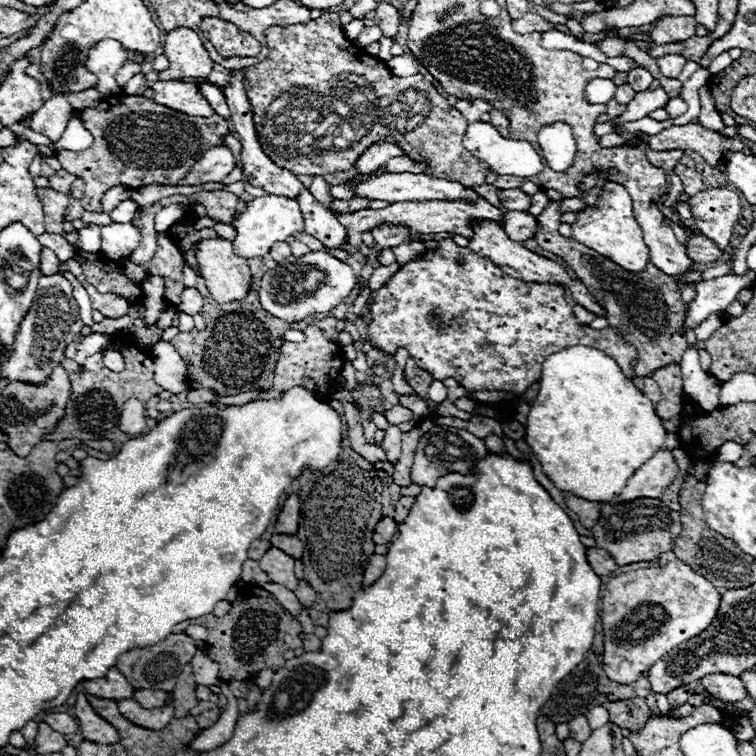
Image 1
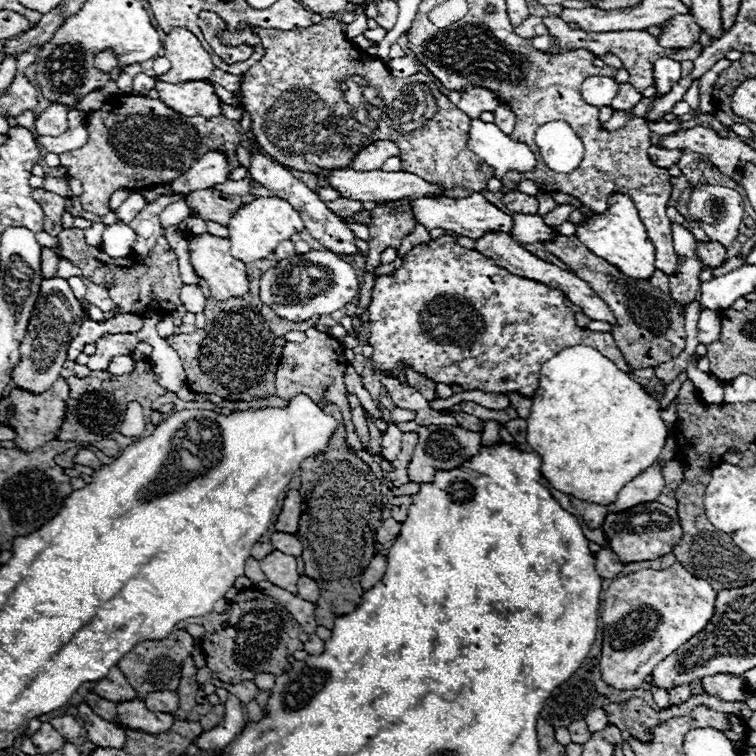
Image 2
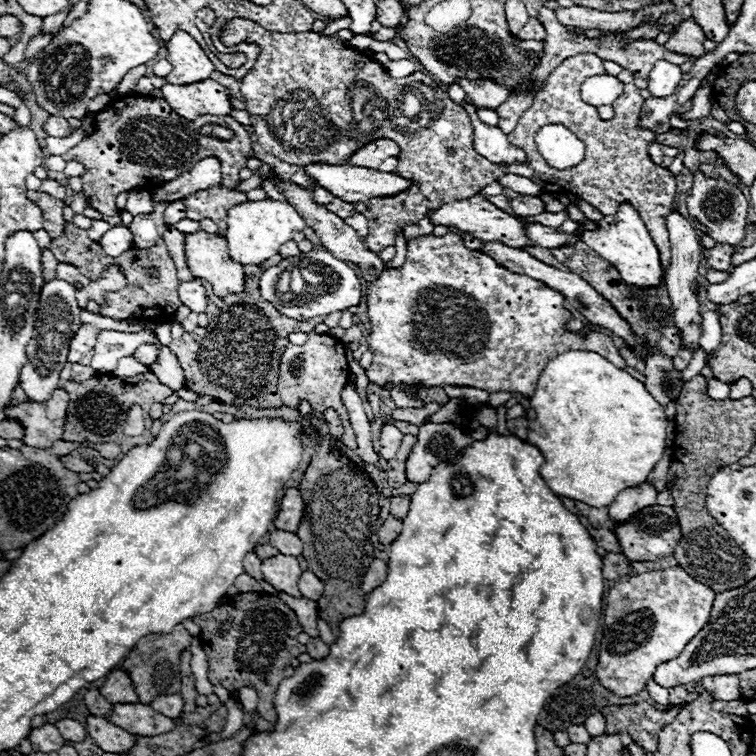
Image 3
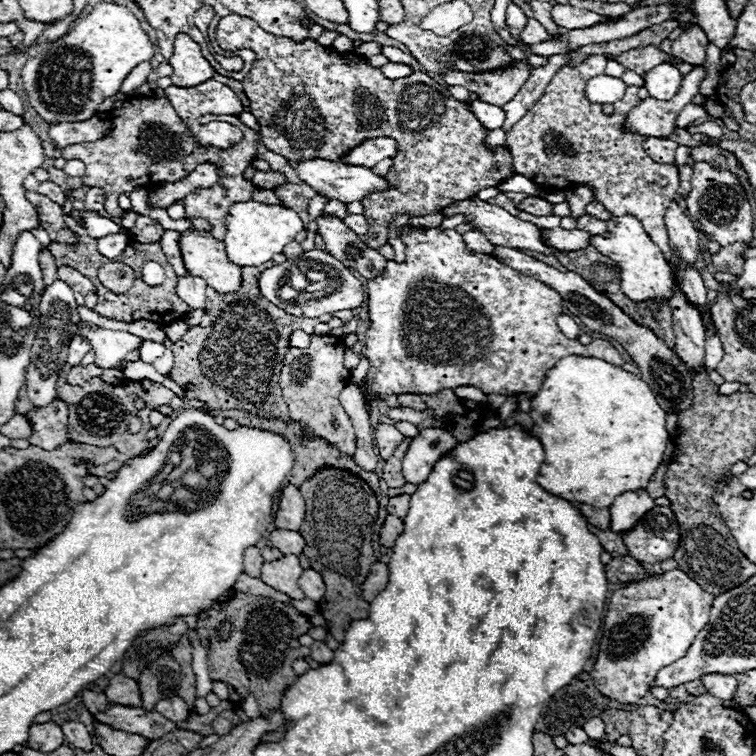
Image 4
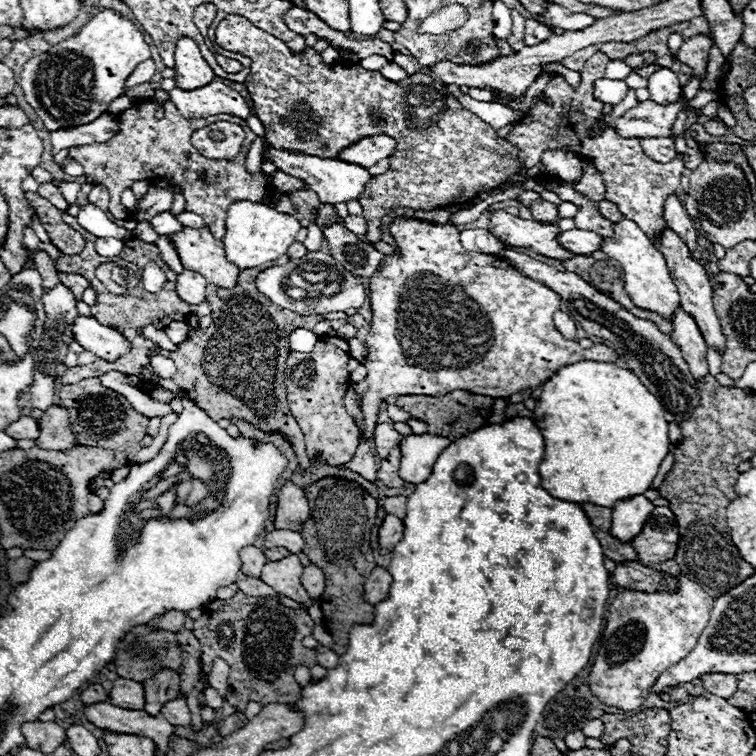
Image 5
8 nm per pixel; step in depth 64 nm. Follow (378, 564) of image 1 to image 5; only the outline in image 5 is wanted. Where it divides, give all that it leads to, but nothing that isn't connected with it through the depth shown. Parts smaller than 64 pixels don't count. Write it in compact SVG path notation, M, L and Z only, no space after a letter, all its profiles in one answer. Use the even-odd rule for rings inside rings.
M376 566L374 572L366 578L366 588L364 588L366 602L370 602L372 606L382 602L386 598L386 592L390 590L390 584L392 584L390 572L382 566Z

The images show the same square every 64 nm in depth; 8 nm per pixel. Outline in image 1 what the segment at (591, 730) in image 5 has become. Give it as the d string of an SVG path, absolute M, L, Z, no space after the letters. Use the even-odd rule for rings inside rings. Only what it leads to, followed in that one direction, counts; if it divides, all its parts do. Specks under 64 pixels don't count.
M602 706L592 708L592 710L586 714L586 718L588 718L590 730L598 730L598 728L602 728L604 724L610 722L610 720L608 720L608 712L606 712L606 708L602 708Z

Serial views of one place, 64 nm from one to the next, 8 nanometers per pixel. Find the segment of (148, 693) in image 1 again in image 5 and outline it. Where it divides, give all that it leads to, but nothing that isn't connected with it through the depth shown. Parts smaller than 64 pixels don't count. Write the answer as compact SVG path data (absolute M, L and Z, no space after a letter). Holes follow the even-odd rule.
M176 698L170 700L162 706L162 716L166 716L166 720L172 726L188 726L190 724L190 710L184 698Z

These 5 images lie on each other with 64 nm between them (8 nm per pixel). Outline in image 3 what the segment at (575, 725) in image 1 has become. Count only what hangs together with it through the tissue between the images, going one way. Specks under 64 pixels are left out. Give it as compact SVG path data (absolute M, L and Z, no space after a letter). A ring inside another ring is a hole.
M578 724L574 728L568 728L568 738L574 744L588 744L590 742L590 734L586 732L586 728L582 724Z

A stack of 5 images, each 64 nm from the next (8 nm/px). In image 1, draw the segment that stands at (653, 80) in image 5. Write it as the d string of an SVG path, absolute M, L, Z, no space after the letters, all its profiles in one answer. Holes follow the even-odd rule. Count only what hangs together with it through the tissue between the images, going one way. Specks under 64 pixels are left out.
M668 54L668 56L658 58L658 68L660 68L662 76L666 76L666 78L678 78L684 64L686 64L686 60L682 56L670 56Z

